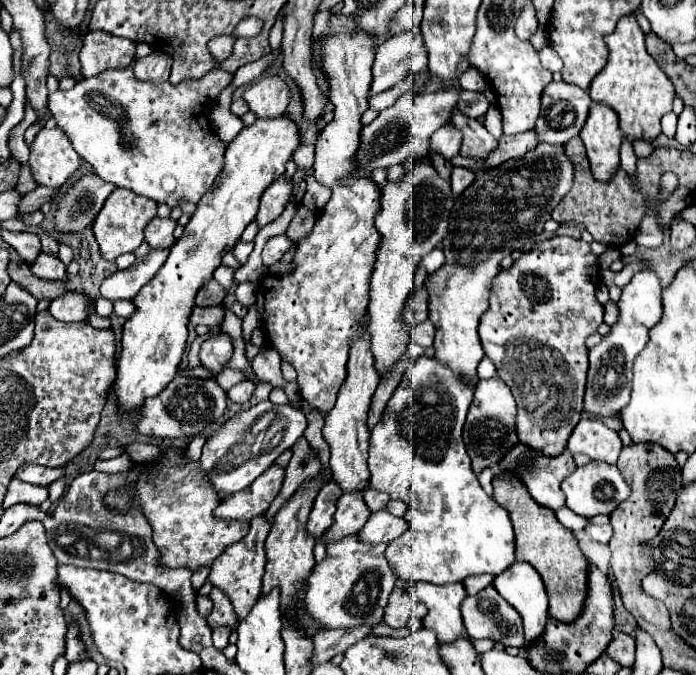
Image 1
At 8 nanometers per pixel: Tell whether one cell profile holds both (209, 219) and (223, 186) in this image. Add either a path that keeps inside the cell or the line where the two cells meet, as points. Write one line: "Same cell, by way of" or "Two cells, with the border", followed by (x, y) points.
Same cell, by way of (215, 215)

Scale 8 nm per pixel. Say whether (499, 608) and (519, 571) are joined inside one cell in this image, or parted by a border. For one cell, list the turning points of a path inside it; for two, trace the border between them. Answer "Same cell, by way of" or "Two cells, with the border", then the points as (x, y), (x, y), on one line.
Two cells, with the border (493, 585), (498, 594), (520, 613), (525, 634), (525, 648)

